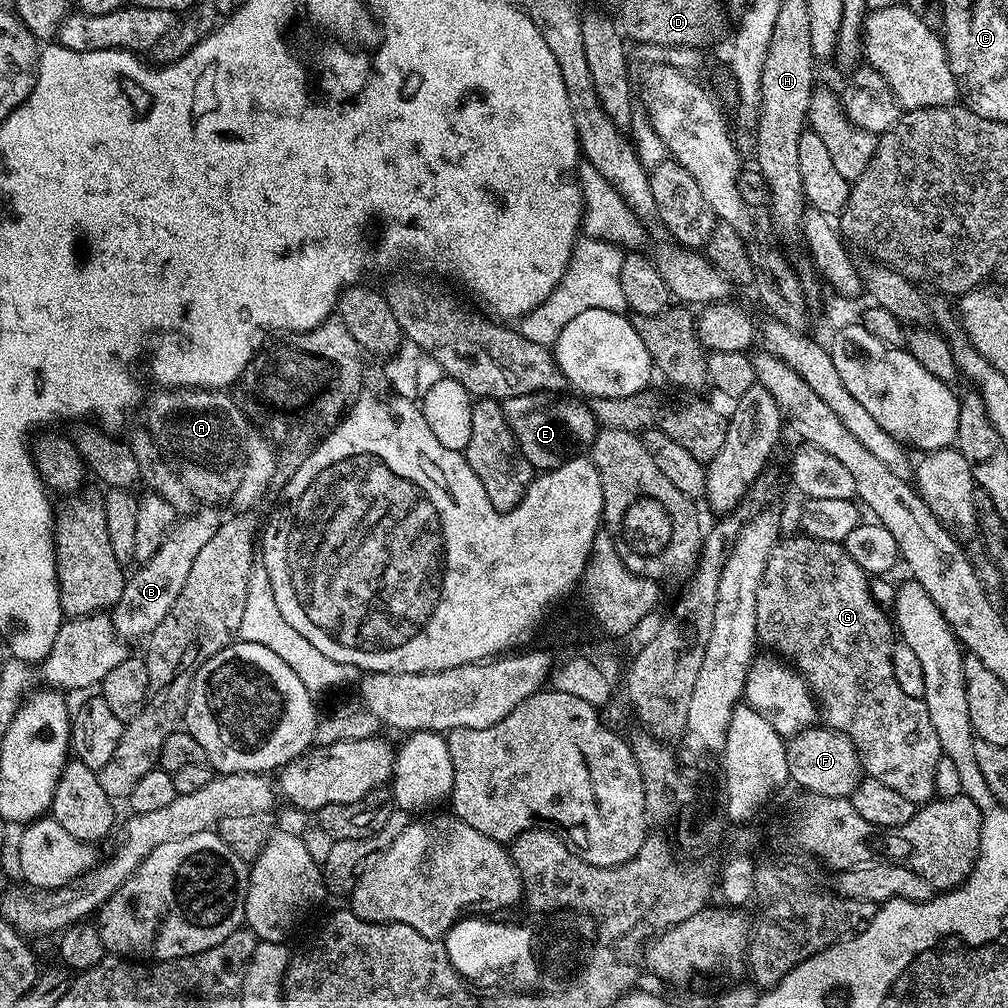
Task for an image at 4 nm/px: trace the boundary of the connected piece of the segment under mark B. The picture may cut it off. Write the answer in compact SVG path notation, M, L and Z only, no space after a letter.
M206 506L181 517L164 539L162 546L147 562L141 563L133 575L125 579L122 597L111 609L110 619L118 636L124 640L130 638L143 639L157 628L170 608L174 606L182 588L186 584L187 575L198 558L199 551L219 530L222 523L221 509L216 506Z

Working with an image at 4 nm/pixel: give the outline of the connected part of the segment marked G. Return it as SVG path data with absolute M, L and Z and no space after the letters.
M795 535L790 537L789 540L784 538L776 543L772 547L770 558L766 562L766 570L762 574L762 582L758 586L758 602L756 603L757 641L763 647L764 644L768 647L765 649L779 654L800 673L800 677L808 683L808 688L812 691L812 698L816 702L819 719L833 732L841 732L843 736L850 740L860 756L860 767L867 775L874 777L878 782L883 782L886 786L891 786L893 790L898 790L898 794L903 794L906 798L910 798L910 802L923 806L936 796L934 769L938 766L938 758L942 755L940 743L938 742L938 733L934 731L934 726L930 722L930 712L926 710L923 699L910 698L910 694L906 694L906 690L900 688L900 683L894 674L892 666L894 628L890 623L889 617L888 620L884 617L885 609L877 604L876 599L872 596L870 576L858 566L857 562L854 562L854 559L850 558L843 543L835 544L825 540L816 540L813 536Z

